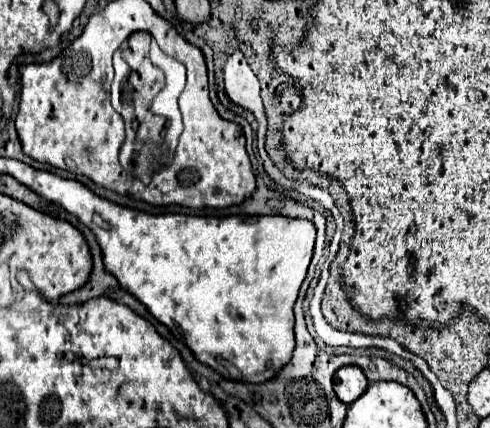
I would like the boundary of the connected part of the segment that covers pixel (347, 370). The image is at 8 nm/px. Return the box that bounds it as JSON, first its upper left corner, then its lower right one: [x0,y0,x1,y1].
[334,365,368,405]

